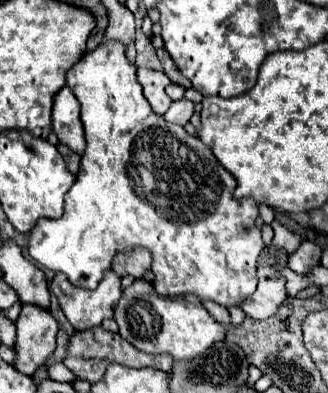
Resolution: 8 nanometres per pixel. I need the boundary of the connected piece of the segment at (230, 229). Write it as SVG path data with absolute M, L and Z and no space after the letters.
M102 40L96 50L84 54L80 58L80 62L76 62L66 72L66 80L68 80L68 86L74 90L74 94L76 94L76 98L78 98L78 102L82 106L82 116L80 118L82 118L84 132L86 132L86 150L82 154L82 164L80 164L80 172L76 176L76 182L66 194L66 206L64 206L62 218L58 218L58 220L42 218L42 220L38 220L38 224L30 232L28 252L30 252L32 260L38 262L40 266L44 266L46 270L52 270L54 274L58 274L58 272L66 274L68 280L74 286L94 290L96 284L102 280L104 272L110 270L112 260L116 258L116 254L132 254L132 250L144 248L144 250L150 250L150 254L152 254L152 274L154 274L152 286L154 286L158 296L186 296L186 294L194 294L200 300L212 300L212 302L218 302L220 306L226 306L226 308L228 306L240 306L240 302L244 298L248 298L250 292L256 290L256 284L258 284L256 262L258 262L260 252L264 250L262 234L260 234L260 230L254 224L258 214L260 214L258 212L258 204L254 200L250 200L250 198L234 200L232 190L236 188L236 180L234 180L234 176L230 172L226 172L218 164L218 160L212 154L212 150L198 136L186 134L186 130L182 126L170 124L162 116L158 116L158 114L154 114L150 110L150 104L144 98L144 94L142 94L142 86L136 80L136 66L126 58L126 48L124 48L122 42L118 42L118 40Z

